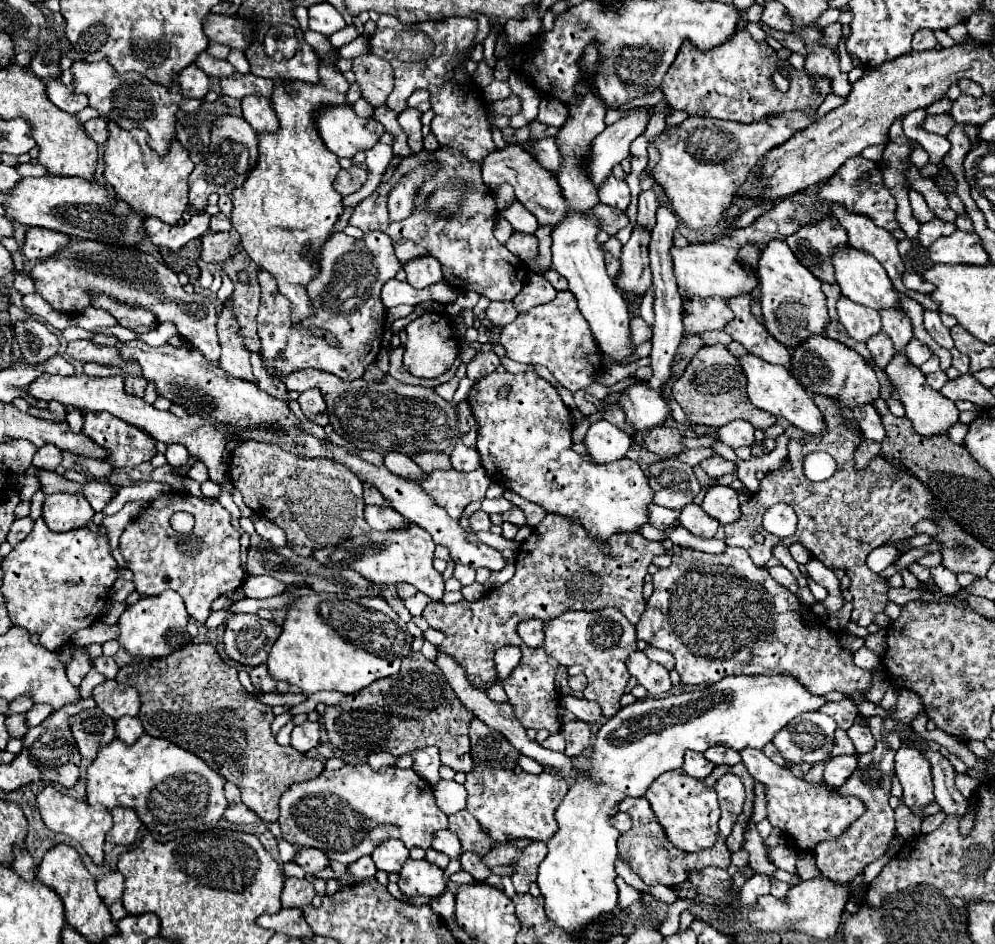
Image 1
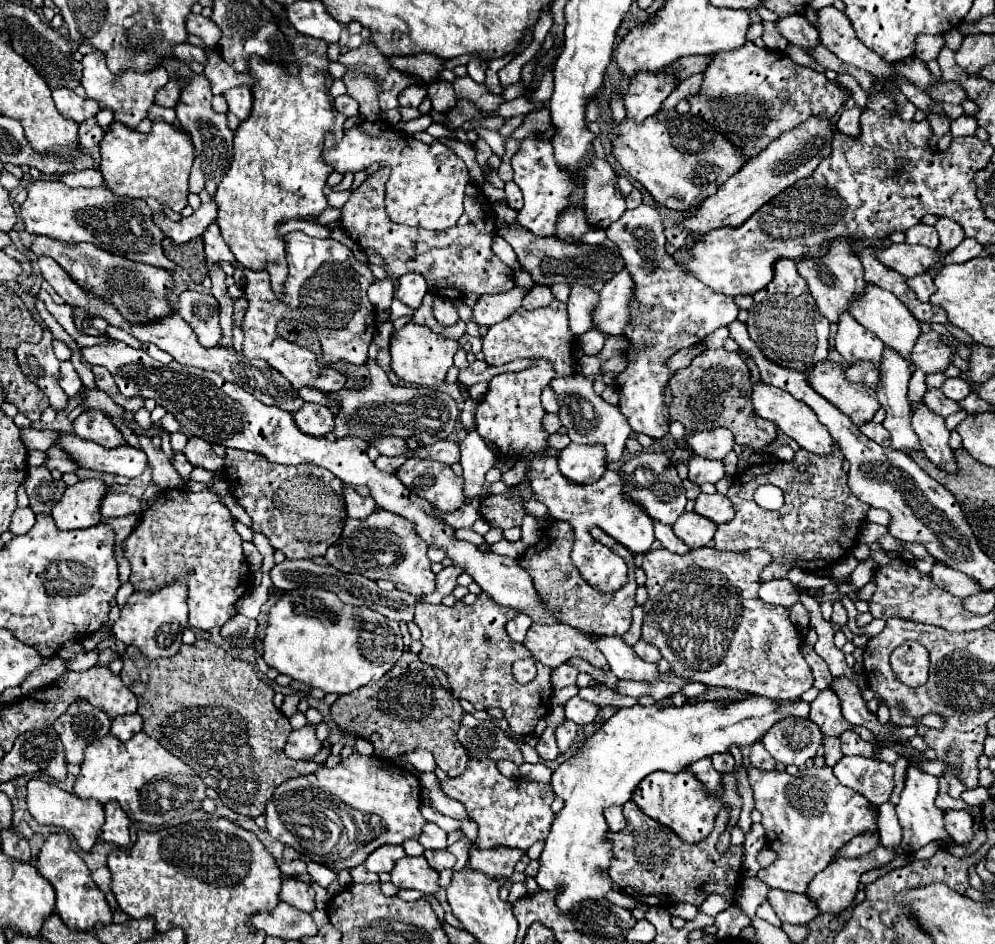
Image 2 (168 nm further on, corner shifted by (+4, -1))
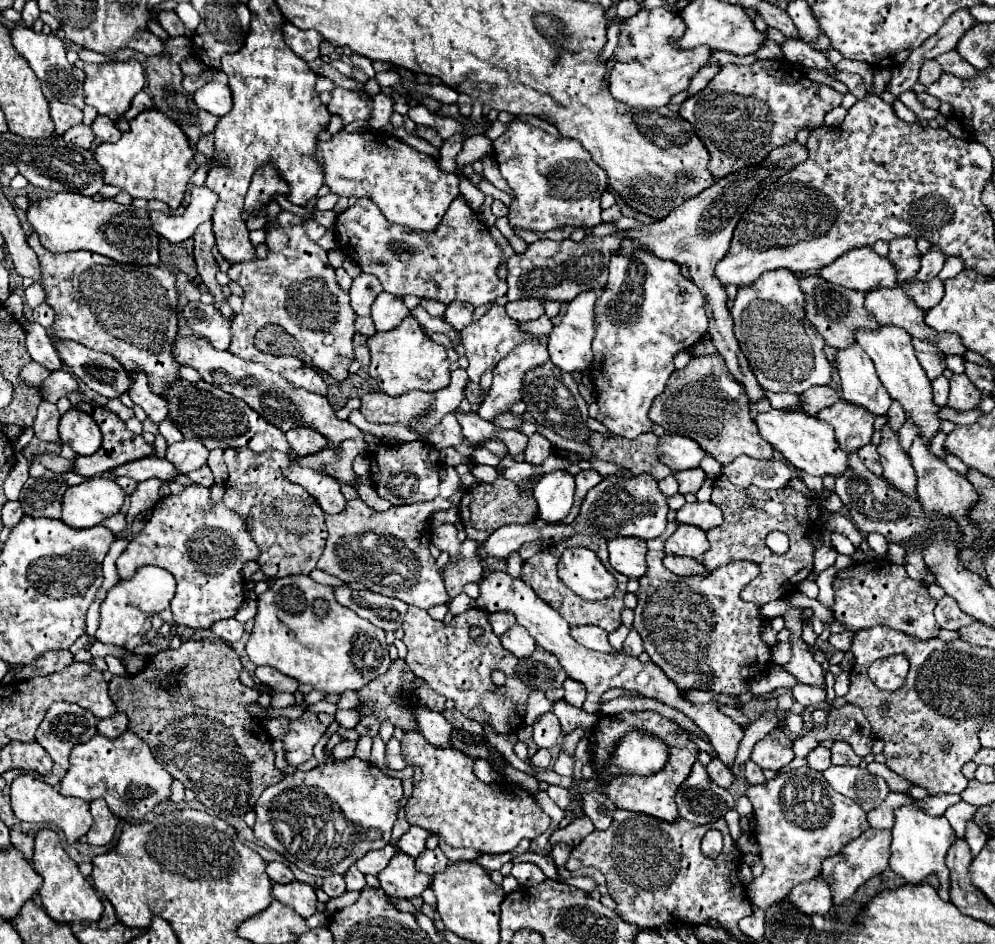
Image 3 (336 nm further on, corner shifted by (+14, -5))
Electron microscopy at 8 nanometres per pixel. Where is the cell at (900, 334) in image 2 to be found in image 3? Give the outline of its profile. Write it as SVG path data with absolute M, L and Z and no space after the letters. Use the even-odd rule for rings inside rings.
M880 324L876 330L858 328L856 340L872 358L876 372L878 372L882 384L886 386L890 398L896 398L898 402L902 402L906 414L920 428L920 436L924 436L924 440L930 442L932 436L938 432L938 426L940 426L940 420L936 418L938 406L932 402L930 380L928 380L928 376L924 376L924 372L920 368L920 362L916 358L914 346L912 346L912 336L908 332L904 332L904 328L900 328L900 326Z

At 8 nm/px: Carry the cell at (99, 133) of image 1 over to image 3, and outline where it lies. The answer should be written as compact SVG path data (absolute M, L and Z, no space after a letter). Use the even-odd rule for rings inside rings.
M78 124L78 126L72 126L62 138L64 138L66 144L76 144L76 146L82 146L82 148L90 148L92 140L94 140L94 134L92 134L90 126Z

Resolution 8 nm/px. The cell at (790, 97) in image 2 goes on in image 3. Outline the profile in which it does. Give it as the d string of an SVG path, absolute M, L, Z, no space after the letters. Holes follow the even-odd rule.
M756 60L750 66L724 64L702 92L682 102L680 116L694 126L696 134L708 148L712 158L710 172L714 174L714 178L724 178L744 166L762 162L774 148L792 142L802 128L822 126L824 116L834 106L840 106L840 102L842 102L840 92L836 92L826 84L812 82L798 70L798 66L788 64L788 60Z

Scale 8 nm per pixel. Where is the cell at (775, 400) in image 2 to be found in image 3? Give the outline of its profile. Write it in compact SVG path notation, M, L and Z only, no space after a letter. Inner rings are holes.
M772 408L770 412L760 412L754 418L760 436L770 442L776 450L780 450L784 454L784 458L788 462L792 462L794 466L802 468L804 472L812 474L812 476L840 476L846 466L846 452L840 450L840 446L836 444L832 426L824 424L822 420L818 420L816 416L806 416L800 410L780 410L780 408Z

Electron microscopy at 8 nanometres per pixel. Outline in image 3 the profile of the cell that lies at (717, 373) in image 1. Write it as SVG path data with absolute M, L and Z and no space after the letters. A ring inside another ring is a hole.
M720 354L694 356L686 368L672 372L666 390L650 408L650 420L670 434L682 434L696 440L720 464L730 464L740 454L768 460L772 458L774 448L756 432L748 402L744 388L732 378Z

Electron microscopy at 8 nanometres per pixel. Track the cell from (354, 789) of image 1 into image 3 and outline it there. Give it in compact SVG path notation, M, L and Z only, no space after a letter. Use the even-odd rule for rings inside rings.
M356 756L346 760L332 760L326 764L318 764L314 770L308 772L296 770L294 774L288 774L284 782L268 786L254 806L254 834L258 840L268 844L272 850L282 854L290 864L298 866L306 874L322 878L332 874L344 874L368 850L378 850L388 844L392 826L398 818L396 814L400 800L402 780L386 776L380 768Z

